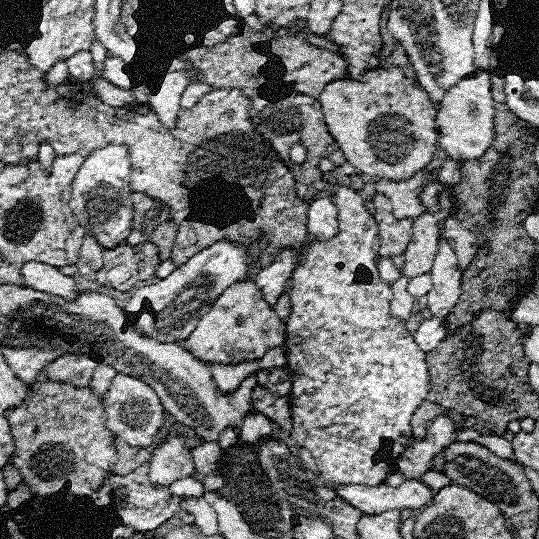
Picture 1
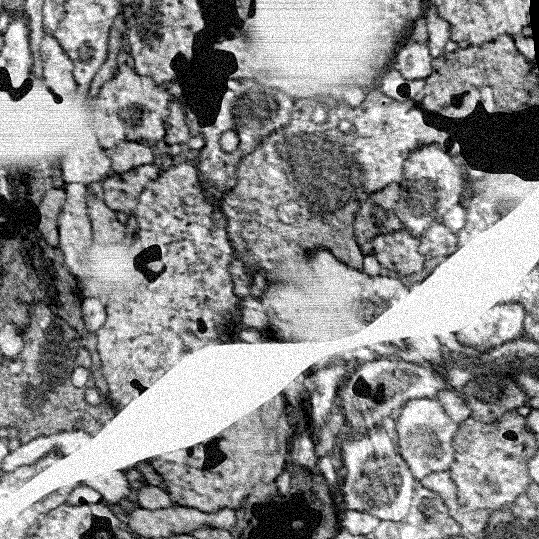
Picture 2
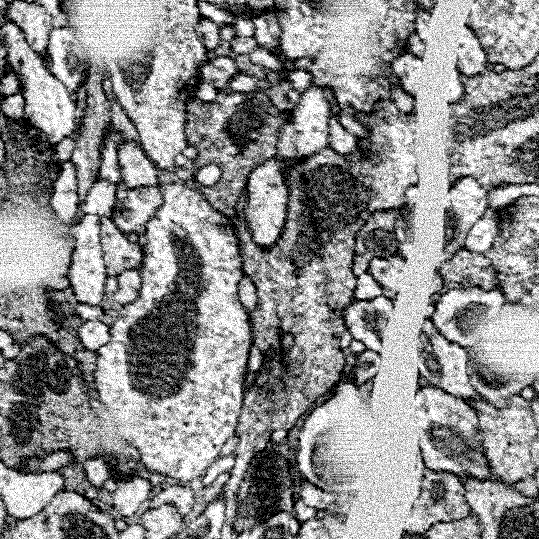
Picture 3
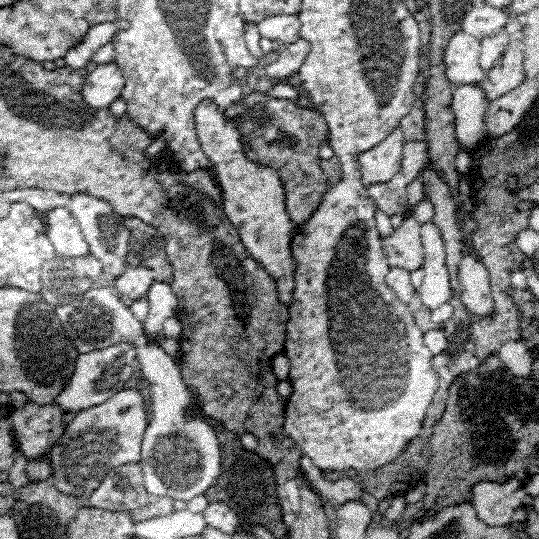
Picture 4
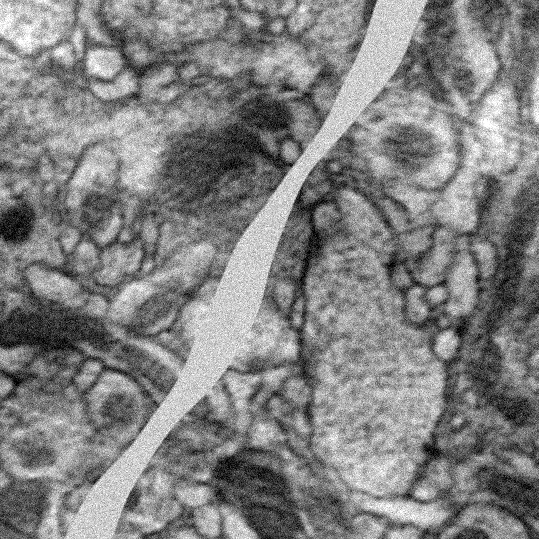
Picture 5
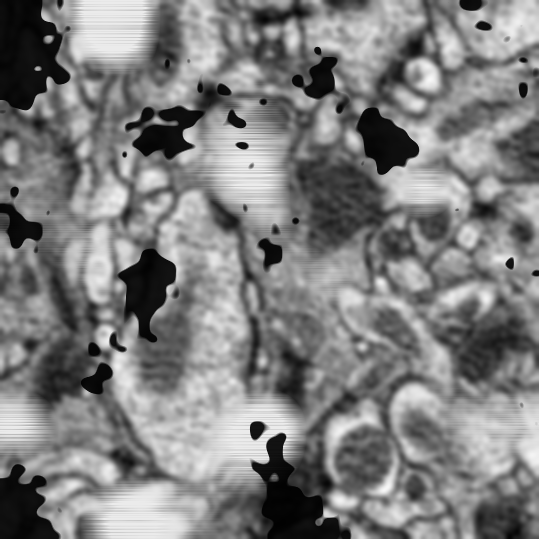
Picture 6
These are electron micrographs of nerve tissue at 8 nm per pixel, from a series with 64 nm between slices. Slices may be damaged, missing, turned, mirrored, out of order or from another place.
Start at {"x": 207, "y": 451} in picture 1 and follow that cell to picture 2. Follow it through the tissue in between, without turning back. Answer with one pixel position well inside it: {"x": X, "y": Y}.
{"x": 325, "y": 466}

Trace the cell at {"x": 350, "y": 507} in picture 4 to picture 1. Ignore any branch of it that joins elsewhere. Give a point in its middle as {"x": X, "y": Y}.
{"x": 383, "y": 533}

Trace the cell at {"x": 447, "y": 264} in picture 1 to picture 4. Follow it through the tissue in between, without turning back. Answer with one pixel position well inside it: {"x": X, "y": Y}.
{"x": 435, "y": 291}

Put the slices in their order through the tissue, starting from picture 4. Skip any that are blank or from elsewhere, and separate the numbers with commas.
4, 3, 6, 2, 5, 1

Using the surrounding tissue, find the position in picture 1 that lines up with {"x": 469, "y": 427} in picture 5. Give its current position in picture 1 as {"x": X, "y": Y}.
{"x": 448, "y": 415}

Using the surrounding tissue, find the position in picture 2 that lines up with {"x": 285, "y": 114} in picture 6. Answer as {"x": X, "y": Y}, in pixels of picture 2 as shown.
{"x": 278, "y": 102}

